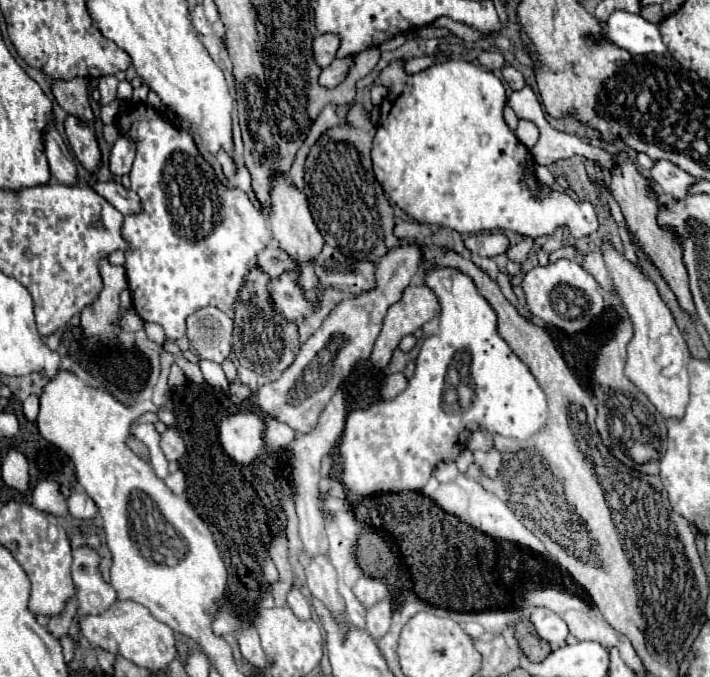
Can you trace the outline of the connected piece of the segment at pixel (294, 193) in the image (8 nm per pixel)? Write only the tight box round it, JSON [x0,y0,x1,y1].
[270,173,324,303]

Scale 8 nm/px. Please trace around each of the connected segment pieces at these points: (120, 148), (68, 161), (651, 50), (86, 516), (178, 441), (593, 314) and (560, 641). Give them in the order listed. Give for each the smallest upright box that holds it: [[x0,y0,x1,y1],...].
[[110,137,134,179],[42,121,76,185],[600,9,668,57],[68,489,98,521],[160,427,186,461],[522,259,604,333],[530,607,568,647]]

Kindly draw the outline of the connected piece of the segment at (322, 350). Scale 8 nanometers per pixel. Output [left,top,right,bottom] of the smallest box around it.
[258,243,422,433]

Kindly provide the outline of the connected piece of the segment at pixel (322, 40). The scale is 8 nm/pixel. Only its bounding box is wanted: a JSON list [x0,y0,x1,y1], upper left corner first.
[312,33,340,69]

